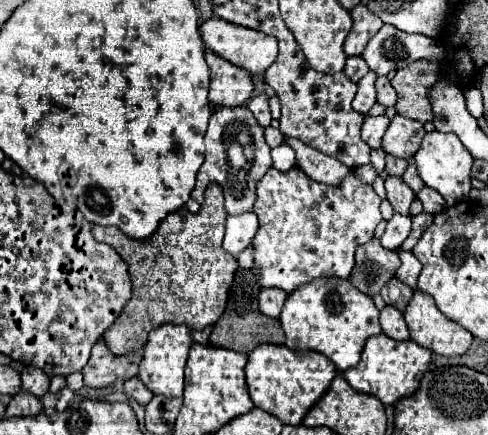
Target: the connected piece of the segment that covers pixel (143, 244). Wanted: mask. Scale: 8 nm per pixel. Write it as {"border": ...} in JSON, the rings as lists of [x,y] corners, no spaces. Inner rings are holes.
{"border":[[[212,183],[204,193],[204,203],[198,213],[190,213],[186,207],[174,211],[170,217],[162,219],[156,233],[144,241],[130,239],[118,227],[92,227],[92,235],[100,243],[114,247],[128,263],[132,277],[132,297],[120,317],[104,333],[104,341],[112,353],[124,355],[140,351],[148,341],[148,333],[166,323],[186,323],[190,329],[202,331],[220,319],[226,309],[230,283],[238,269],[236,259],[222,251],[226,215],[222,187]]]}

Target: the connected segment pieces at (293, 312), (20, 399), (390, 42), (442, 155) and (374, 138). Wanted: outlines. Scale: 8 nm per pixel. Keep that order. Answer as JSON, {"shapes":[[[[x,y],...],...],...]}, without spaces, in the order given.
{"shapes":[[[[314,279],[300,285],[288,295],[282,315],[282,329],[286,333],[286,347],[312,349],[326,355],[338,371],[346,371],[360,361],[364,341],[370,335],[382,333],[378,323],[378,309],[372,297],[356,291],[348,279]]],[[[18,393],[10,399],[6,407],[6,417],[30,417],[42,413],[42,403],[36,395],[32,393]]],[[[382,25],[382,29],[366,45],[362,57],[376,75],[388,75],[390,71],[398,71],[416,59],[440,63],[444,47],[428,35],[408,35],[392,25]]],[[[430,131],[424,135],[424,141],[420,149],[414,155],[414,163],[418,167],[420,179],[426,183],[426,187],[438,191],[448,207],[454,207],[460,201],[468,199],[470,193],[470,167],[472,167],[472,155],[470,151],[456,139],[452,133],[442,131]]],[[[380,115],[380,117],[366,117],[364,119],[364,125],[362,125],[362,139],[372,147],[372,149],[378,149],[380,147],[380,141],[382,141],[382,135],[388,127],[390,119],[386,115]]]]}

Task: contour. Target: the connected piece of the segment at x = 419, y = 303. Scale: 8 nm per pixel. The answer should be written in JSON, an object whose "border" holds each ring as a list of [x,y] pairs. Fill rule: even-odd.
{"border":[[[414,291],[404,317],[410,329],[410,339],[438,355],[462,355],[472,343],[472,333],[444,317],[428,293]]]}

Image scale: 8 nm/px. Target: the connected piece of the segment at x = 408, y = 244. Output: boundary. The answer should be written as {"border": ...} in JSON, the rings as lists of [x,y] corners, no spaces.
{"border":[[[420,213],[420,215],[416,215],[416,217],[412,217],[412,233],[408,235],[408,239],[402,243],[402,251],[412,251],[414,249],[414,245],[420,241],[420,237],[422,237],[422,233],[432,225],[432,215],[428,215],[428,213]]]}

